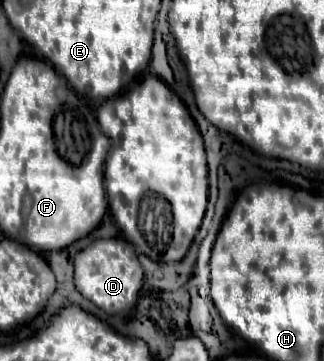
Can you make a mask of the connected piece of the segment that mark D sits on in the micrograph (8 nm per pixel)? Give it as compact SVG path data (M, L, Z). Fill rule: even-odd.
M124 238L96 240L90 246L86 246L82 252L78 252L74 258L74 284L78 292L84 298L92 300L98 308L106 310L108 314L132 308L138 300L142 282L144 274L138 256L134 252L134 246Z

